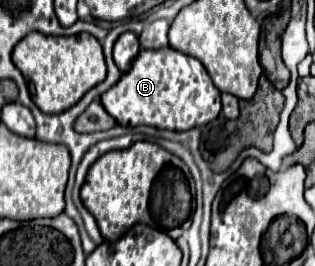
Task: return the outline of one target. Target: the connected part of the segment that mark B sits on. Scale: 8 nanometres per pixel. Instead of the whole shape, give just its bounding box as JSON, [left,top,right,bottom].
[102,47,220,131]

